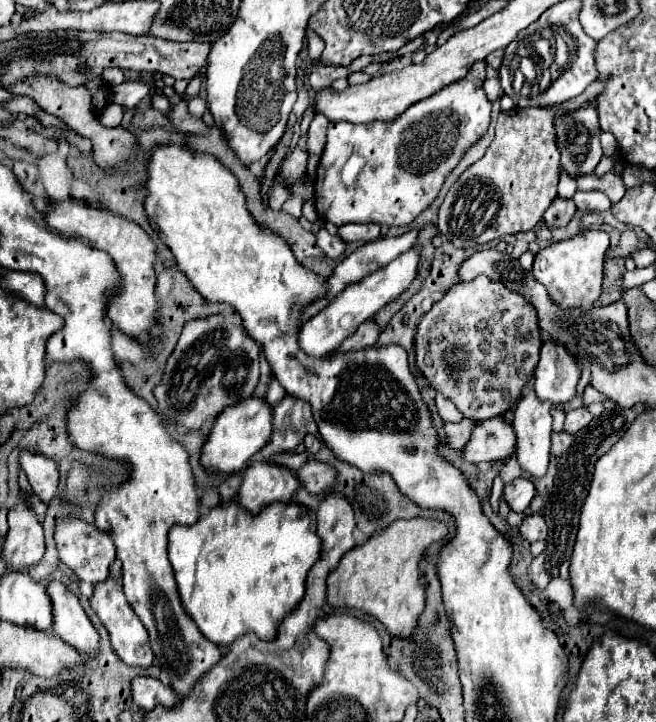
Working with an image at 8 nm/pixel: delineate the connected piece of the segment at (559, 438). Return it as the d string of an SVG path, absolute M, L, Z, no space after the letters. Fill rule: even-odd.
M553 433L553 445L551 445L551 453L553 455L561 455L571 447L571 435L567 433Z

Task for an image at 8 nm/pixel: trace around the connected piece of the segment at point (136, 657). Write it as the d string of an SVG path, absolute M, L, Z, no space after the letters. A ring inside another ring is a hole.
M113 561L107 581L101 581L99 585L95 585L93 595L91 595L91 607L97 613L97 617L101 619L101 623L105 625L105 629L109 631L109 641L111 641L111 647L115 649L115 655L125 665L149 667L153 661L149 635L147 635L147 629L143 627L143 623L139 621L139 617L135 615L135 611L131 609L131 605L127 603L127 599L121 591L121 563L119 561Z

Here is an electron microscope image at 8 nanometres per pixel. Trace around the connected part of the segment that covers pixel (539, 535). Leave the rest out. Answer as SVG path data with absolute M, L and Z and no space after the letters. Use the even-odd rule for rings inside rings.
M527 515L521 525L519 525L519 533L529 541L529 543L535 543L535 541L541 541L547 537L547 525L545 525L545 519L541 515Z

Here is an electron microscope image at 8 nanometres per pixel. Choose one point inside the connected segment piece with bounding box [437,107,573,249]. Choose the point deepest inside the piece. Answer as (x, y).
(507, 191)

